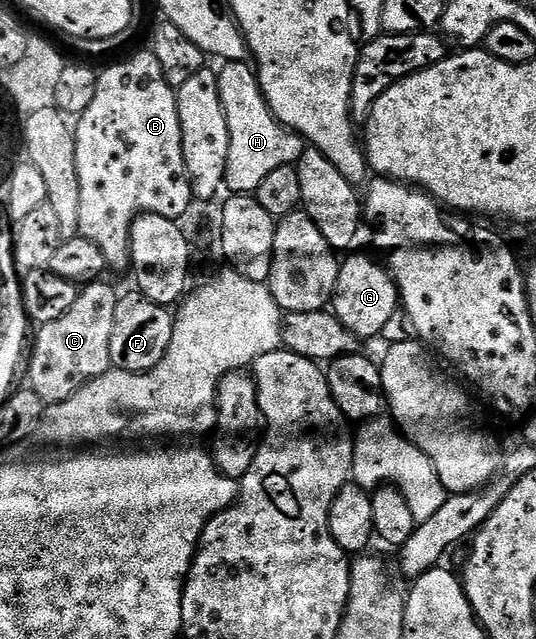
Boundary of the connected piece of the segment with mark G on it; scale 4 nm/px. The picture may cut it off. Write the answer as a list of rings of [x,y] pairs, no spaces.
[[[349,257],[340,262],[337,270],[337,289],[333,292],[331,312],[357,338],[377,337],[399,313],[399,294],[393,274],[384,264],[369,257]]]

